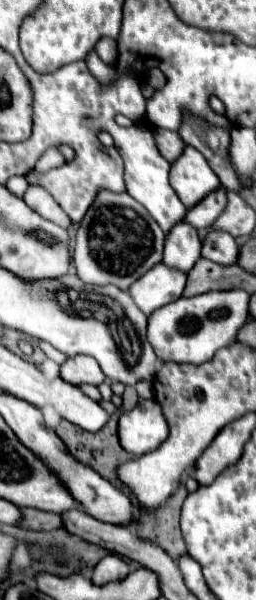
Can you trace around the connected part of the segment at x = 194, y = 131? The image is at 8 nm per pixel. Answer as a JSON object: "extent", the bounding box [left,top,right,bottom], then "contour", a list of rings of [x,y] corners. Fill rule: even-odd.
{"extent":[179,116,239,190],"contour":[[[187,116],[183,120],[183,126],[179,130],[179,136],[185,144],[191,144],[197,148],[209,162],[209,166],[219,176],[221,184],[227,190],[239,190],[239,180],[235,178],[235,172],[231,170],[231,164],[227,162],[227,146],[229,146],[229,132],[221,128],[213,128],[203,120]]]}

